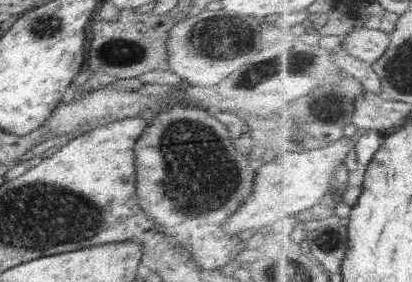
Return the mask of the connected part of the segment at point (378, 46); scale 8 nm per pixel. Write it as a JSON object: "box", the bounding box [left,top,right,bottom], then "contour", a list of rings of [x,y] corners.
{"box":[341,26,392,64],"contour":[[[364,26],[354,29],[345,40],[342,38],[341,46],[357,58],[374,64],[384,57],[391,43],[392,34]]]}

